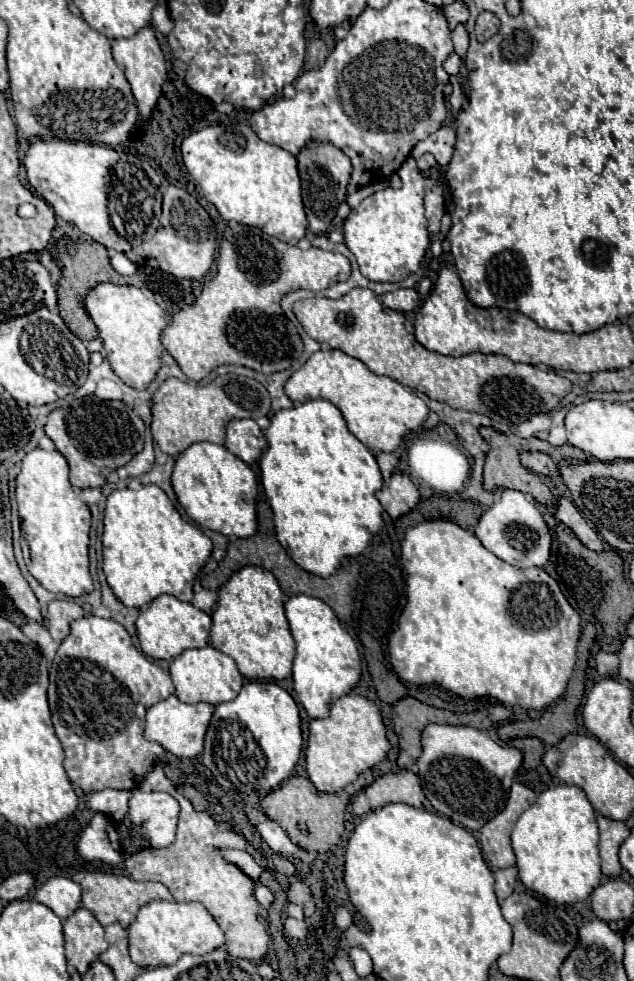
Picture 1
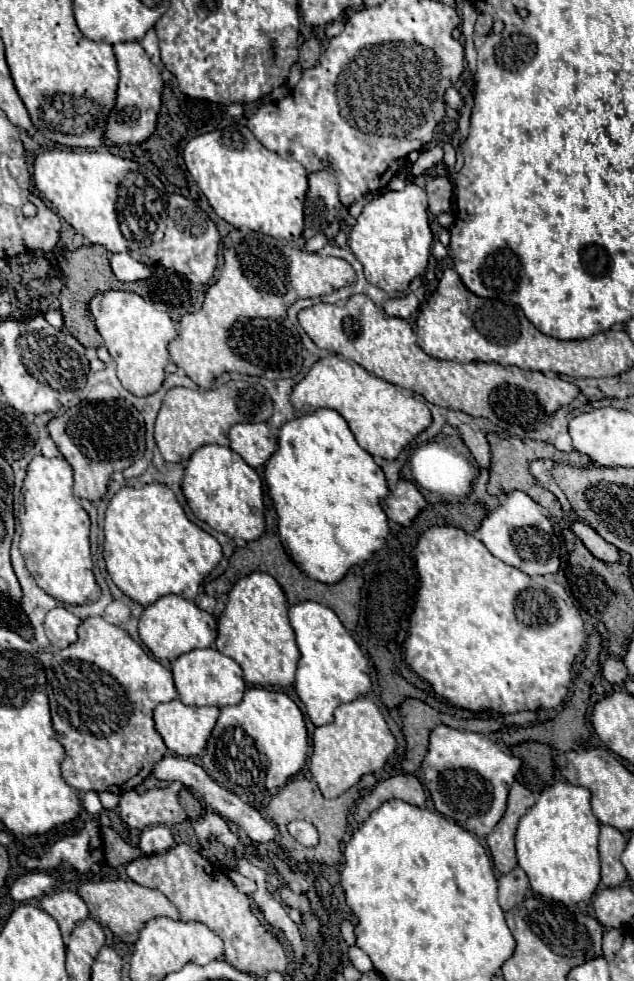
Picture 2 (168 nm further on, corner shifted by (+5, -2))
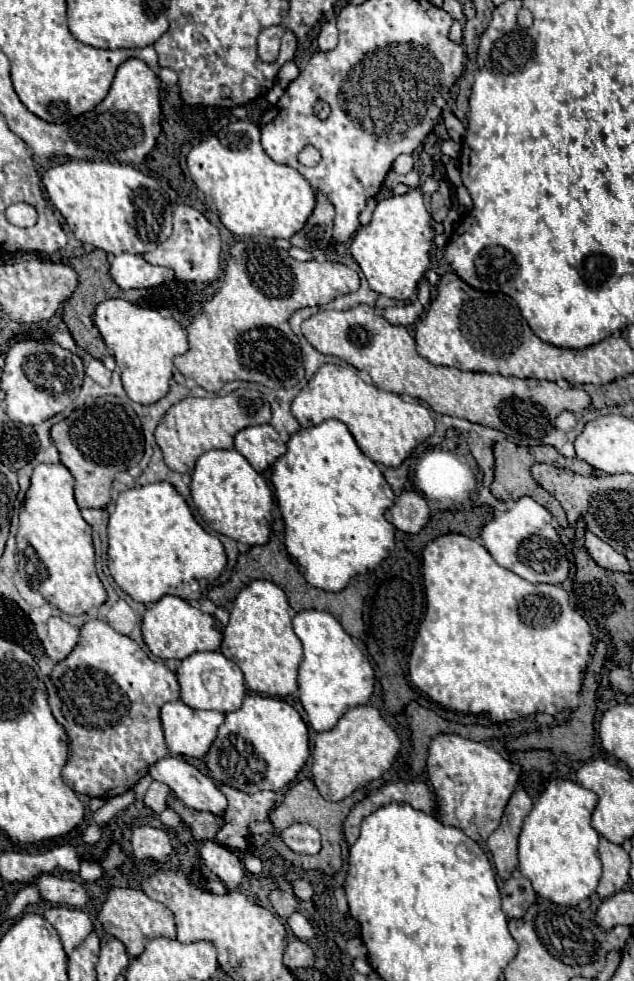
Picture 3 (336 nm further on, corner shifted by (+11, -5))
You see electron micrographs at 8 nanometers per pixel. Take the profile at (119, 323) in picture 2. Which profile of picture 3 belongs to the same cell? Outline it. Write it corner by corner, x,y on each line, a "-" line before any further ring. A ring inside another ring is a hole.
124,299
102,301
96,307
94,323
106,347
112,351
116,359
126,395
134,403
142,405
150,405
162,399
170,387
172,369
174,369
172,359
188,351
186,331
174,319
164,319
156,309
142,309

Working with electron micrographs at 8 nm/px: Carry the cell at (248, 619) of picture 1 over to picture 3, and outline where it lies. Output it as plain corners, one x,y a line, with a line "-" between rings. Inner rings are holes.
260,579
238,593
232,601
220,653
242,669
246,689
250,691
284,697
298,689
296,675
302,661
302,643
292,631
290,605
278,585

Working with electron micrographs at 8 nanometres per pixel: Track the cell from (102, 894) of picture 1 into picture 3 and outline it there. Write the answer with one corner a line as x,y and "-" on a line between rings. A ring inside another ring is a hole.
110,889
106,901
98,911
98,921
102,923
106,933
114,935
118,941
124,943
130,957
138,957
144,951
144,943
154,937
176,937
176,923
172,911
164,903
146,897
140,889

